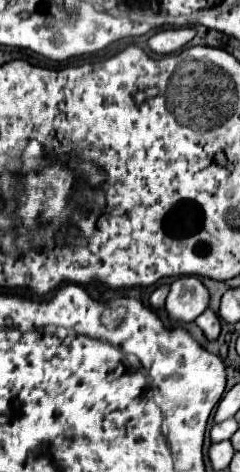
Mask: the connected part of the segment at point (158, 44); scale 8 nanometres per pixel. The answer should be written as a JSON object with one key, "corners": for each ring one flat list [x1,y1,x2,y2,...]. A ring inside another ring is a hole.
{"corners":[[169,27,169,29,157,31,149,39,149,47,159,55,169,55,185,47,193,37,195,37,193,27]]}

